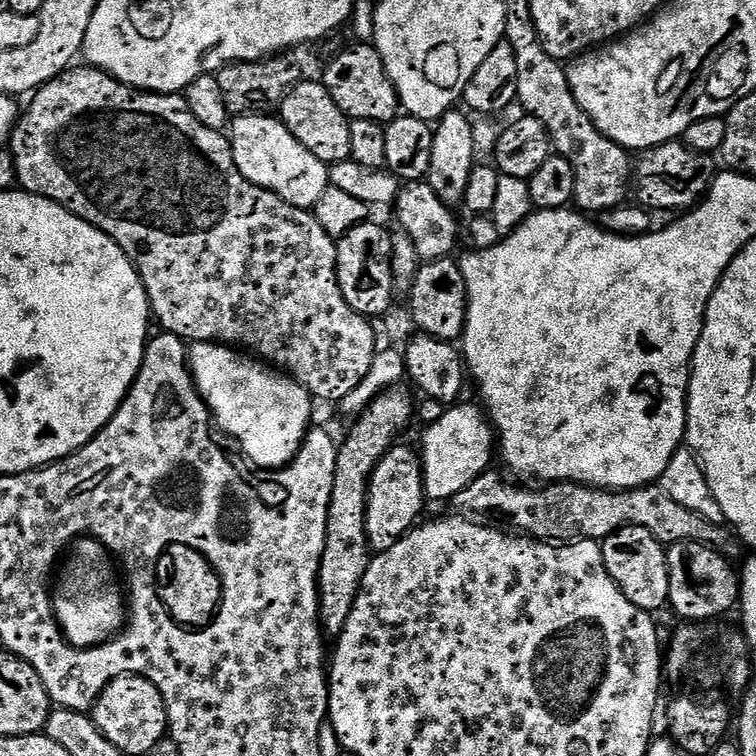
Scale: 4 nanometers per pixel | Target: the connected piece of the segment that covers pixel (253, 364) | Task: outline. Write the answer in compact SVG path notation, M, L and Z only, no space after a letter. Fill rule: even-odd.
M211 342L193 343L189 347L188 366L192 369L192 380L196 384L196 389L208 405L209 413L214 417L215 427L221 433L224 431L226 435L233 436L240 443L241 450L252 459L251 463L255 467L282 468L300 453L304 437L308 435L313 423L311 420L314 398L291 376L235 347Z

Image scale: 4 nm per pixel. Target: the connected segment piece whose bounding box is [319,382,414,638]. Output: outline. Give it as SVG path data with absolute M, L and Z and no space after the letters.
M401 382L390 386L374 402L366 405L363 412L355 417L352 429L336 450L334 466L334 486L330 494L330 506L326 518L326 542L320 559L320 627L328 638L339 637L346 626L346 618L350 618L350 610L354 610L354 598L358 598L358 590L362 586L362 578L366 578L370 549L366 538L366 502L368 501L368 483L374 474L374 468L389 450L401 439L400 431L414 420L413 389Z

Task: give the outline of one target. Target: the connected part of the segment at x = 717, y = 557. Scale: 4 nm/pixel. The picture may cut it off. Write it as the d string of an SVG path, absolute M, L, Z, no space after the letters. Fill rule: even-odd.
M678 542L667 545L670 594L668 604L684 622L708 622L724 616L737 607L740 599L740 577L732 569L733 561L715 548L698 542Z

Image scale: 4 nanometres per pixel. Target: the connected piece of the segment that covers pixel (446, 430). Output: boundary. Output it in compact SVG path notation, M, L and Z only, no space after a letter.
M464 403L449 407L438 422L423 429L424 437L418 443L418 451L420 463L424 465L424 494L429 501L450 502L458 490L466 490L474 478L493 467L494 429L479 407Z

